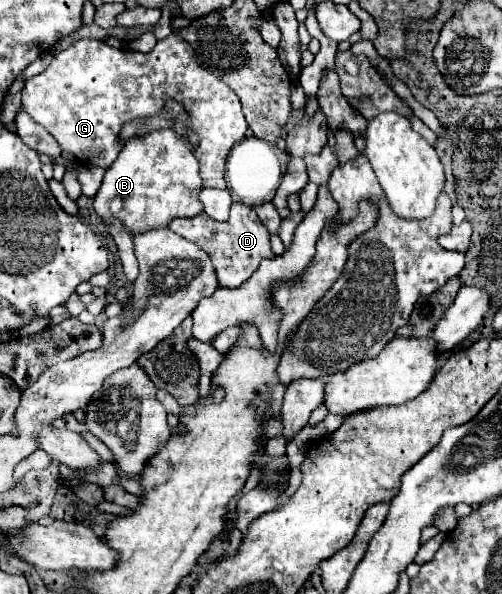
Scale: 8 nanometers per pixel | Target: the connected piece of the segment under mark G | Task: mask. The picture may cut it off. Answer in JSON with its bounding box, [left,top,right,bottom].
[22,34,248,180]

